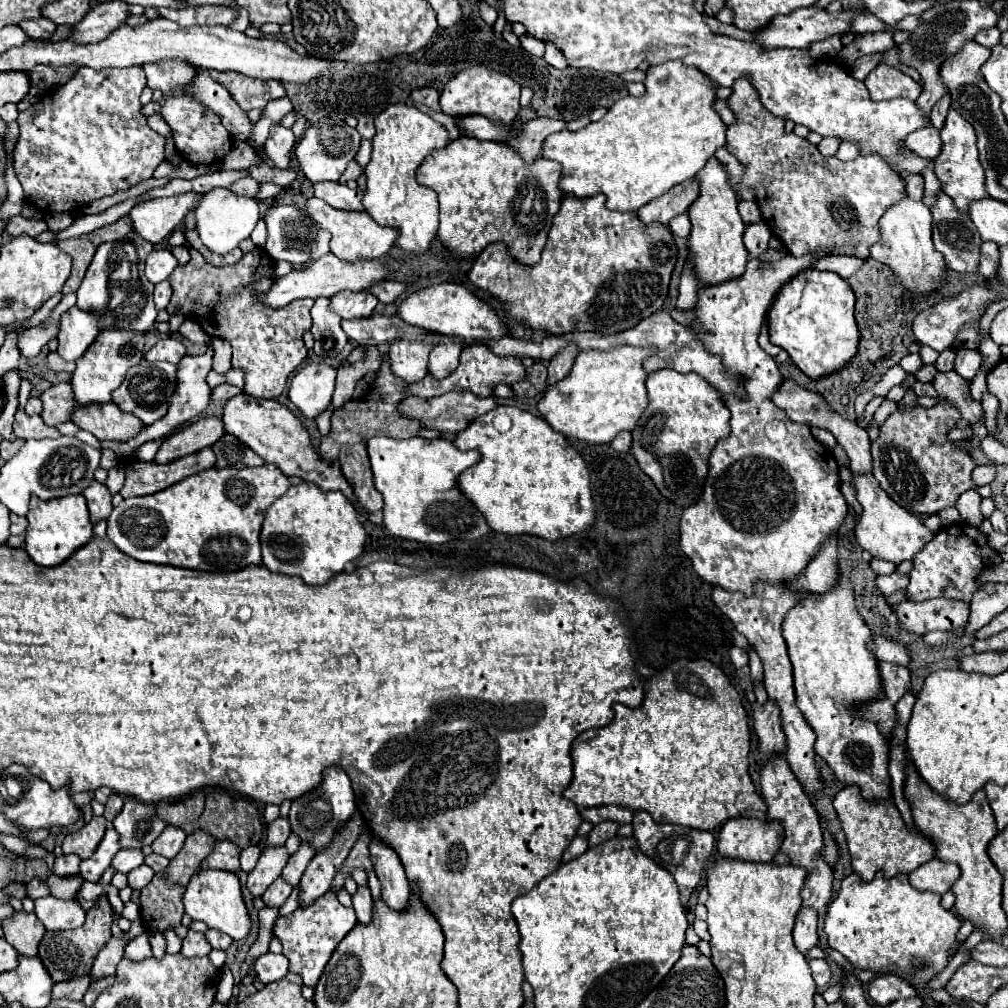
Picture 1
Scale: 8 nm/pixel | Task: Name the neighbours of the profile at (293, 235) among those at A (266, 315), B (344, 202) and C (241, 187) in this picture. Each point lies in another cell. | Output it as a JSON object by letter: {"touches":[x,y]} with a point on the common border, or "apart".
{"A":{"touches":[269,254]},"B":"apart","C":"apart"}

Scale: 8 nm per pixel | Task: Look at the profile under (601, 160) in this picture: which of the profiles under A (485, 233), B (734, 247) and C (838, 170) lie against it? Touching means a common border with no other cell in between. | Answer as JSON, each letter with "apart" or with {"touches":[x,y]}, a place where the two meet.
{"A":{"touches":[561,171]},"B":{"touches":[703,166]},"C":{"touches":[725,135]}}

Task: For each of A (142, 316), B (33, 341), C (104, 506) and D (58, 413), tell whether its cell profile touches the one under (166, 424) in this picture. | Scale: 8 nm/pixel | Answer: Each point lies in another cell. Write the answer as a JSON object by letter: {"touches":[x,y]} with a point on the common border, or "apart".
{"A":"apart","B":"apart","C":"apart","D":"apart"}

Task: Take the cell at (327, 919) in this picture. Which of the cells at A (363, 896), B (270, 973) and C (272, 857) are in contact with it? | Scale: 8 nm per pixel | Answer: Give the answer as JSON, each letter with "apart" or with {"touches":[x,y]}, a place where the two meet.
{"A":{"touches":[355,913]},"B":{"touches":[288,961]},"C":"apart"}

